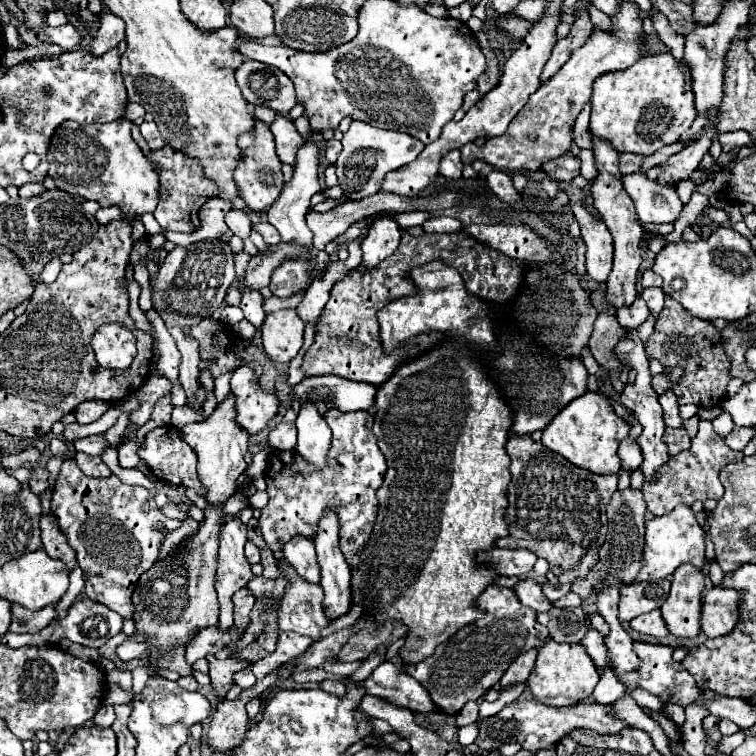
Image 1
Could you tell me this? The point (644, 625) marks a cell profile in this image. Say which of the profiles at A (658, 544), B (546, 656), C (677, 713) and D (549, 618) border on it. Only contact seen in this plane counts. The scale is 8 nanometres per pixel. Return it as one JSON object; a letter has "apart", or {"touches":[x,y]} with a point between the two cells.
{"A":"apart","B":"apart","C":"apart","D":"apart"}

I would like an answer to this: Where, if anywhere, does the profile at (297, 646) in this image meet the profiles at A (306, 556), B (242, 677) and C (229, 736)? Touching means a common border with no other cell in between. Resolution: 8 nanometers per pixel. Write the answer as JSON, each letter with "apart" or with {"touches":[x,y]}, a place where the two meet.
{"A":"apart","B":{"touches":[253,672]},"C":{"touches":[270,671]}}

